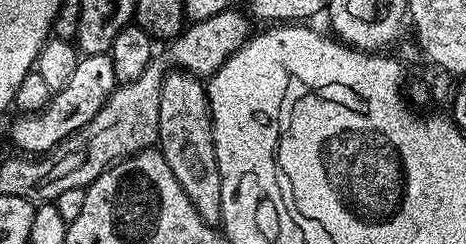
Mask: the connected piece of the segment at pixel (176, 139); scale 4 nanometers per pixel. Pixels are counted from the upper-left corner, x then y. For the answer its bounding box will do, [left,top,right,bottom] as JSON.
[158,70,221,223]

